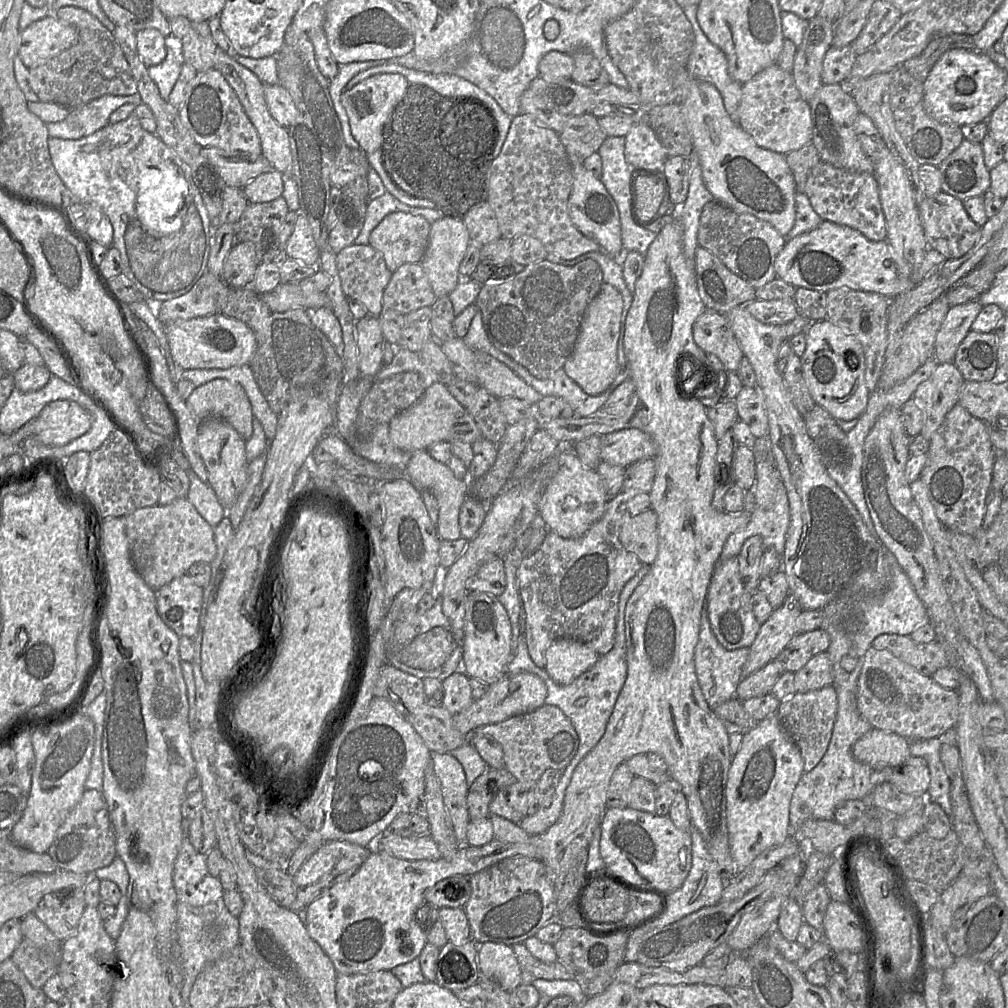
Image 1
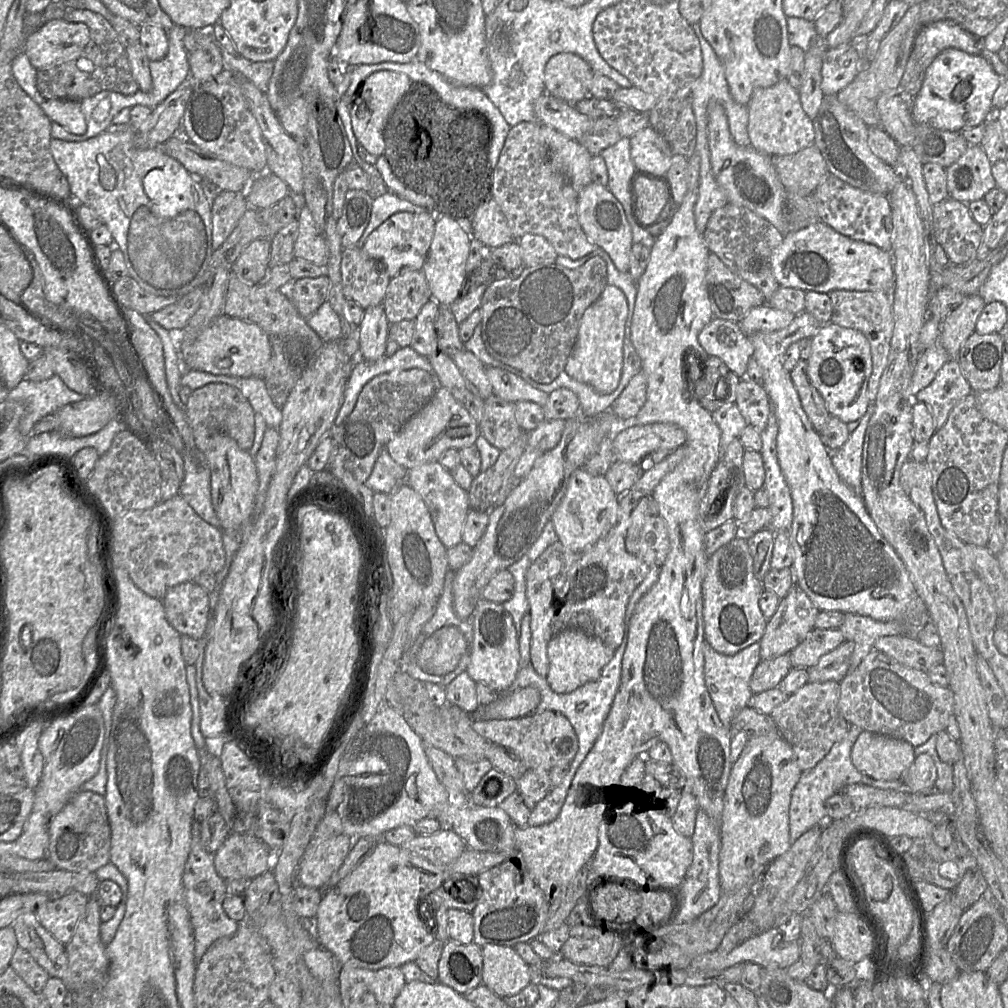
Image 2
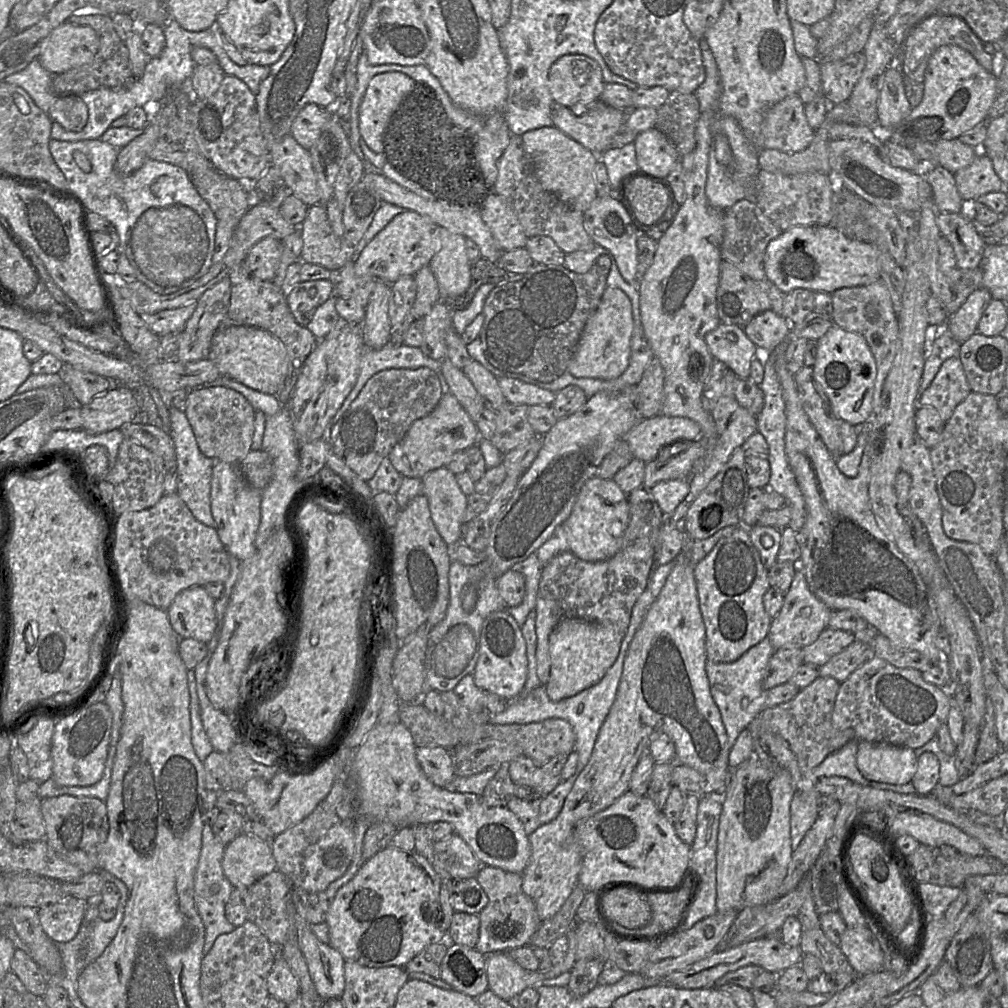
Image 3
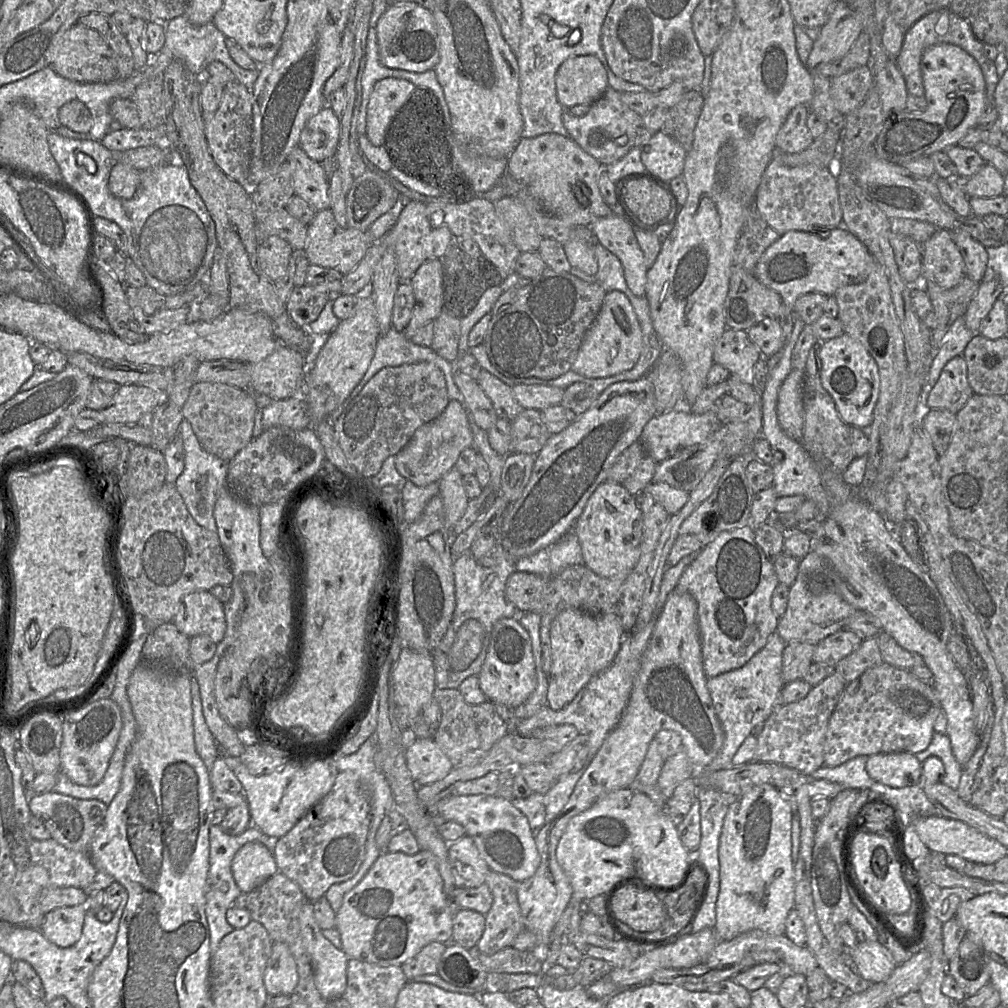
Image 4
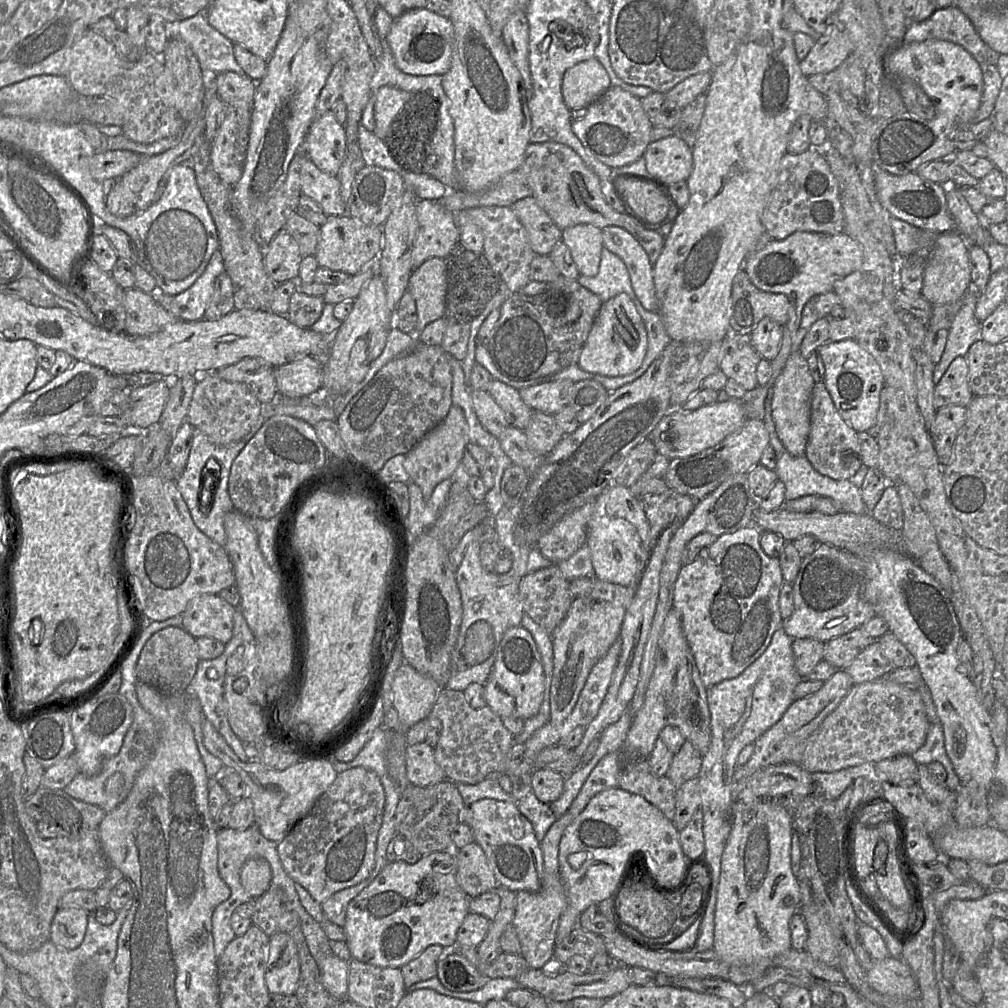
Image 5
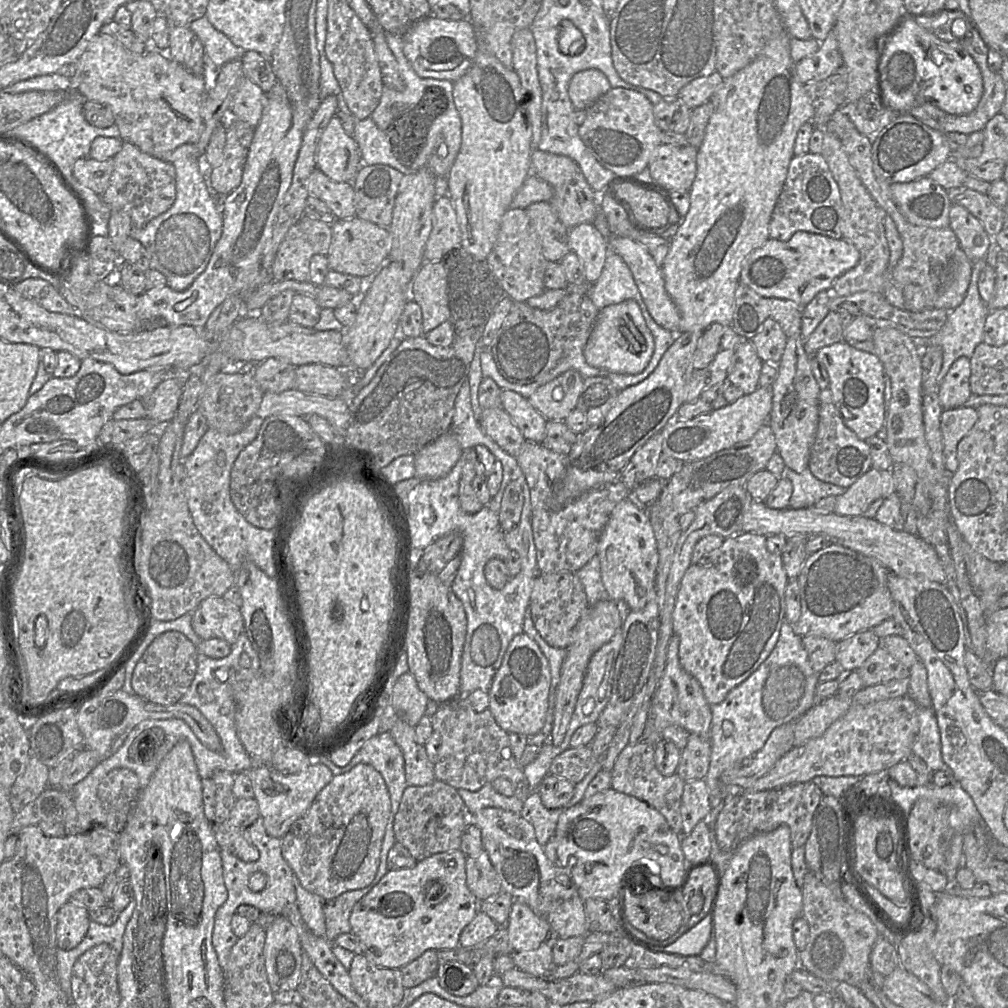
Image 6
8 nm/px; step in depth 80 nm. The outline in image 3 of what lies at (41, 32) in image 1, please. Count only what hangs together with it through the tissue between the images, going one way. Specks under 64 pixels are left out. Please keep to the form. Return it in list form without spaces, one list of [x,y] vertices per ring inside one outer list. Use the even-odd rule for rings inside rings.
[[[67,21],[52,30],[44,40],[38,61],[53,75],[64,73],[90,63],[99,45],[99,37],[93,28]]]

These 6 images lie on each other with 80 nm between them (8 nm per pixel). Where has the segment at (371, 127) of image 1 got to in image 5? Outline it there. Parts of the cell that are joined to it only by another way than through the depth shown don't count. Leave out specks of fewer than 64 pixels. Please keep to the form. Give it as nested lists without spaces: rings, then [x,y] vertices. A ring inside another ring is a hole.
[[[388,85],[381,86],[375,92],[375,128],[373,133],[377,137],[385,140],[392,122],[398,116],[410,96],[409,92]]]

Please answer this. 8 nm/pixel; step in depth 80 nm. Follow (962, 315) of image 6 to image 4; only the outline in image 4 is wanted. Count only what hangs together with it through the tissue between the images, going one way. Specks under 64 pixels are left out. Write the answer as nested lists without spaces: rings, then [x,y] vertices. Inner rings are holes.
[[[960,316],[942,339],[939,349],[937,349],[926,383],[922,387],[922,404],[925,403],[928,393],[936,384],[946,363],[956,356],[961,356],[974,336],[975,333],[967,328],[964,316]]]

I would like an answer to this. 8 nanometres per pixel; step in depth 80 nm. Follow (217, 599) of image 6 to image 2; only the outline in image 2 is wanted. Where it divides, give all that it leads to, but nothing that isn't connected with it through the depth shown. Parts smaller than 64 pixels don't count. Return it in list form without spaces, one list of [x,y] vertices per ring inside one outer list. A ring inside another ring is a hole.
[[[194,581],[171,587],[162,599],[169,623],[181,634],[199,640],[210,617],[209,593]]]

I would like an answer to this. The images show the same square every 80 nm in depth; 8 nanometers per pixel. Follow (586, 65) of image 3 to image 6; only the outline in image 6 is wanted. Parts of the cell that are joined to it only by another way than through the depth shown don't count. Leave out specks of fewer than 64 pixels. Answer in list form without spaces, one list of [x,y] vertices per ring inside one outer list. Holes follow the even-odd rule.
[[[586,69],[571,78],[568,95],[575,109],[586,110],[610,88],[612,87],[604,73],[596,69]]]

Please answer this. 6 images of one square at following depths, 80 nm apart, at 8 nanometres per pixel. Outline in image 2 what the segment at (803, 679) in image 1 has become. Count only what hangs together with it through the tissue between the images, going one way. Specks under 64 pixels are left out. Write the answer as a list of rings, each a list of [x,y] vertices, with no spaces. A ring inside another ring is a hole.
[[[844,641],[836,649],[823,655],[818,663],[808,668],[808,683],[835,681],[840,683],[849,671],[854,642]]]

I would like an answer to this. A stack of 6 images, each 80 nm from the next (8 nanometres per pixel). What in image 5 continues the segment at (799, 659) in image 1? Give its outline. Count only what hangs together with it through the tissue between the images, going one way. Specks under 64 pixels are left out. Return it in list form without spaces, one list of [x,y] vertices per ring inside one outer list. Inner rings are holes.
[[[853,629],[824,643],[823,659],[836,669],[845,669],[873,640],[861,629]]]

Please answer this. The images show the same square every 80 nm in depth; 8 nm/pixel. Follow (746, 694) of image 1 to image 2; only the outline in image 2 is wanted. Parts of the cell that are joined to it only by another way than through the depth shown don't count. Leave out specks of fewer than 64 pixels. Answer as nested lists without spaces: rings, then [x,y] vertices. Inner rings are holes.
[[[789,654],[761,661],[755,668],[750,680],[752,693],[759,694],[778,687],[791,669],[792,664]]]

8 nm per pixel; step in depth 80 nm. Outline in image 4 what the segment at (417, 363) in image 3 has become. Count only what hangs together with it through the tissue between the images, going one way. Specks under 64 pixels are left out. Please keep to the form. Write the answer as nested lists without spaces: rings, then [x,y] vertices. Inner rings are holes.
[[[391,327],[385,334],[382,334],[376,344],[374,356],[370,362],[370,365],[365,372],[363,378],[358,383],[358,385],[352,390],[350,395],[345,399],[345,401],[339,405],[330,415],[327,416],[325,421],[330,423],[333,427],[339,416],[347,408],[349,403],[360,393],[367,382],[382,368],[385,367],[396,367],[404,364],[414,364],[419,362],[429,362],[437,366],[443,373],[446,380],[446,388],[449,400],[457,400],[465,407],[465,399],[462,393],[456,386],[453,374],[454,374],[454,362],[447,361],[438,354],[436,354],[431,347],[419,346],[414,344],[407,338],[402,332],[398,332],[393,327]]]

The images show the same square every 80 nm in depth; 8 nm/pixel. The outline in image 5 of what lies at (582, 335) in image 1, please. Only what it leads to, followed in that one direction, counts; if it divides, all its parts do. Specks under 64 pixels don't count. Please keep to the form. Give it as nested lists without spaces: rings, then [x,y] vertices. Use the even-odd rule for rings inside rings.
[[[620,293],[604,302],[594,320],[577,364],[586,372],[624,376],[635,372],[647,352],[647,332],[633,301]]]

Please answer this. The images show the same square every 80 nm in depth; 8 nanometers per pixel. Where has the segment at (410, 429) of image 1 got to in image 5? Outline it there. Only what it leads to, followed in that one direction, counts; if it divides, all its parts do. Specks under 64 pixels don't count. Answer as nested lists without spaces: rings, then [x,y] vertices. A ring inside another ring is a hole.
[[[452,405],[445,419],[405,455],[404,468],[410,480],[421,488],[425,499],[430,498],[437,484],[451,478],[468,444],[468,424],[464,412],[459,406]]]

